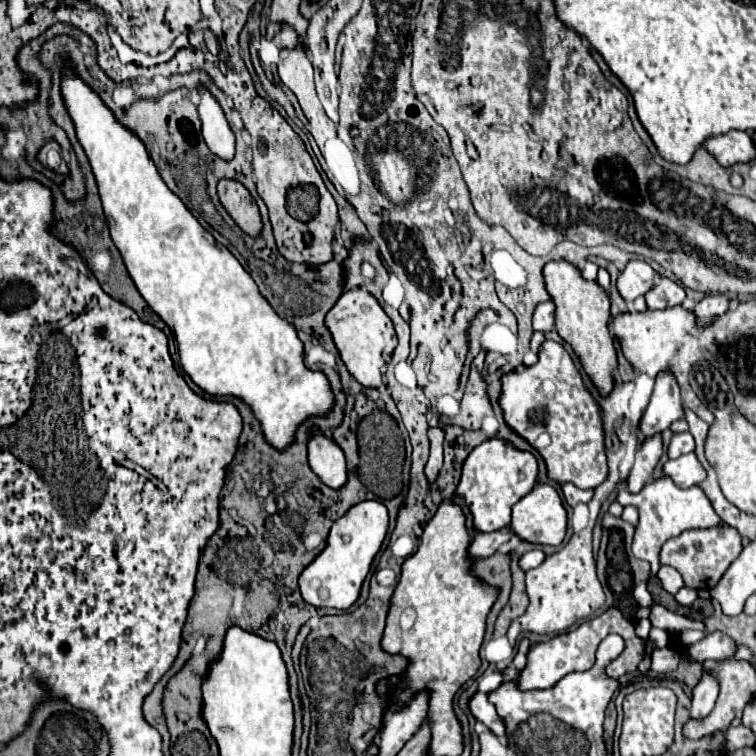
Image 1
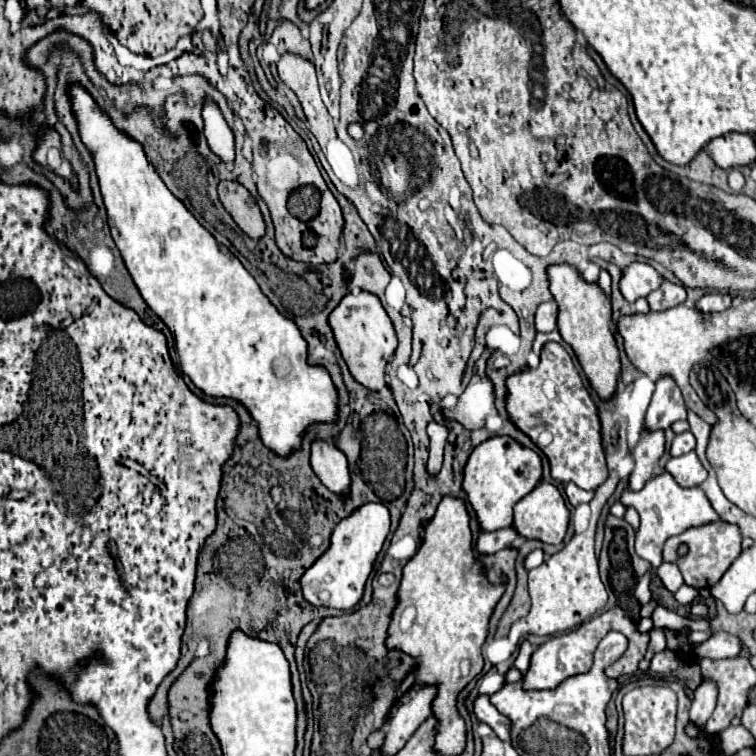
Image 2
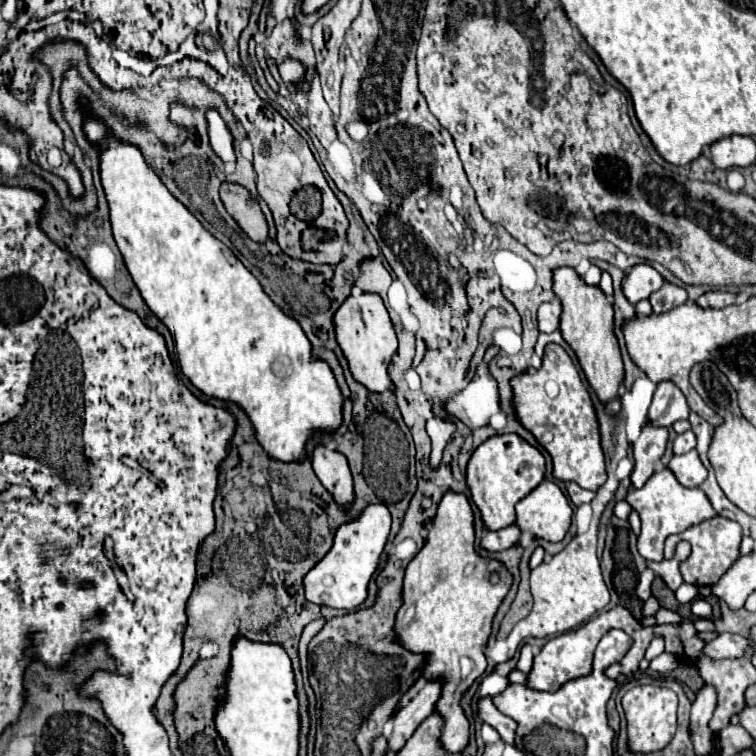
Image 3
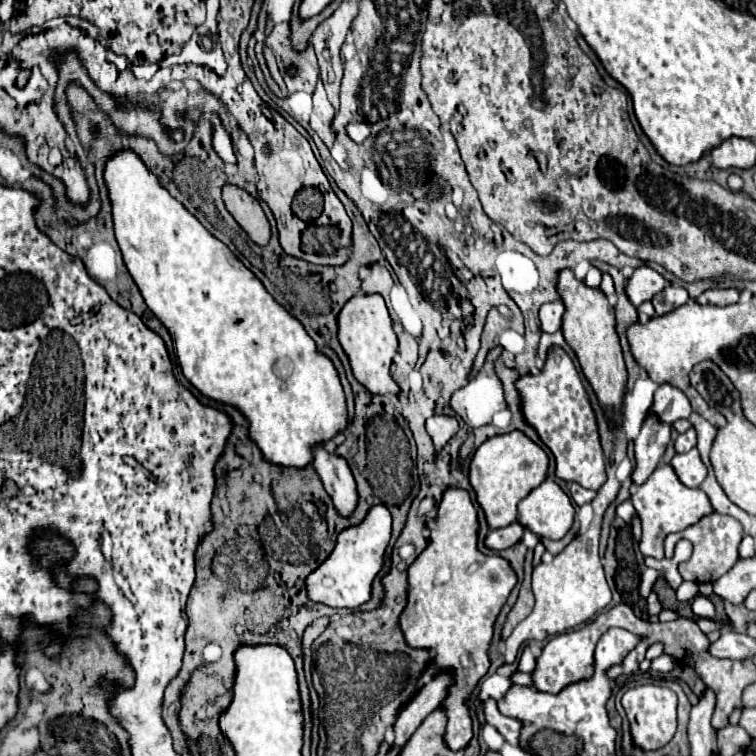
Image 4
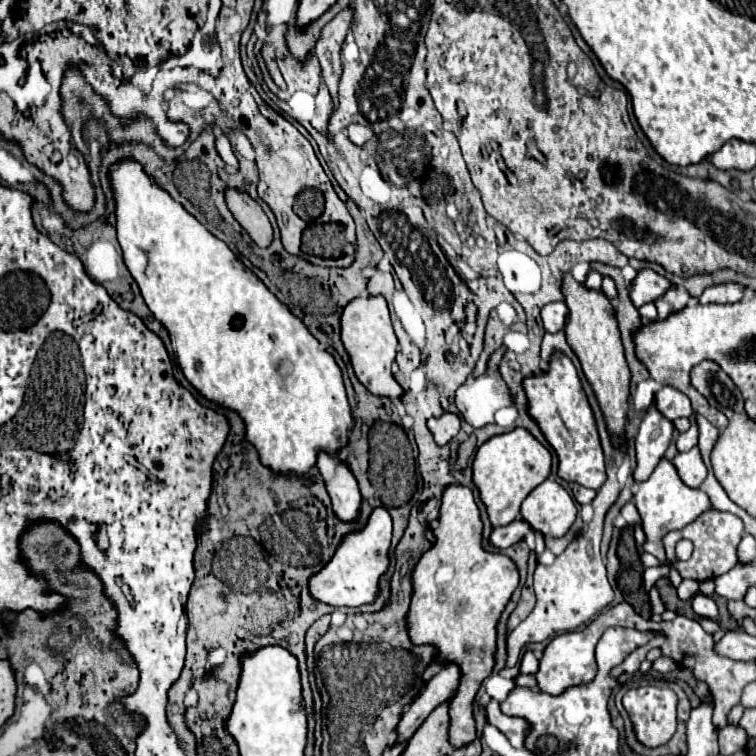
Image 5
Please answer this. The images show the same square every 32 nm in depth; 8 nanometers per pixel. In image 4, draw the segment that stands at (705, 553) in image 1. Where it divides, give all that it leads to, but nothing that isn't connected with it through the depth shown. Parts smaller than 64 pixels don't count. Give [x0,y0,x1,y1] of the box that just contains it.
[664,512,742,582]

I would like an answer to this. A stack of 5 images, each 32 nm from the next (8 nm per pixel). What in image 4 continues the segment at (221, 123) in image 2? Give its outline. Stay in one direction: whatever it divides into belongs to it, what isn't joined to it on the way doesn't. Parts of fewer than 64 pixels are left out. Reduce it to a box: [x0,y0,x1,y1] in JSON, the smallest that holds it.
[212,114,236,164]

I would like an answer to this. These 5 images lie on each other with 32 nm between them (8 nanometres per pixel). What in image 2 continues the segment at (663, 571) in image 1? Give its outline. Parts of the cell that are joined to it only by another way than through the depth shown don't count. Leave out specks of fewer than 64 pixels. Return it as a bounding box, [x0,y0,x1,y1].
[654,562,684,592]

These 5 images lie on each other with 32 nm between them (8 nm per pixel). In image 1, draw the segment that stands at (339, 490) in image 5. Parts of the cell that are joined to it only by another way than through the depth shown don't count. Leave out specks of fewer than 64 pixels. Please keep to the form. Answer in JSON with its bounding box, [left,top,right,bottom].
[308,428,348,490]

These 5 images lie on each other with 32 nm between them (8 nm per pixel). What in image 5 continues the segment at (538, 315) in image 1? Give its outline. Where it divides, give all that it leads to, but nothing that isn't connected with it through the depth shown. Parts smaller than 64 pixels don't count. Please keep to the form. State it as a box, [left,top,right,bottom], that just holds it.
[542,302,568,332]

